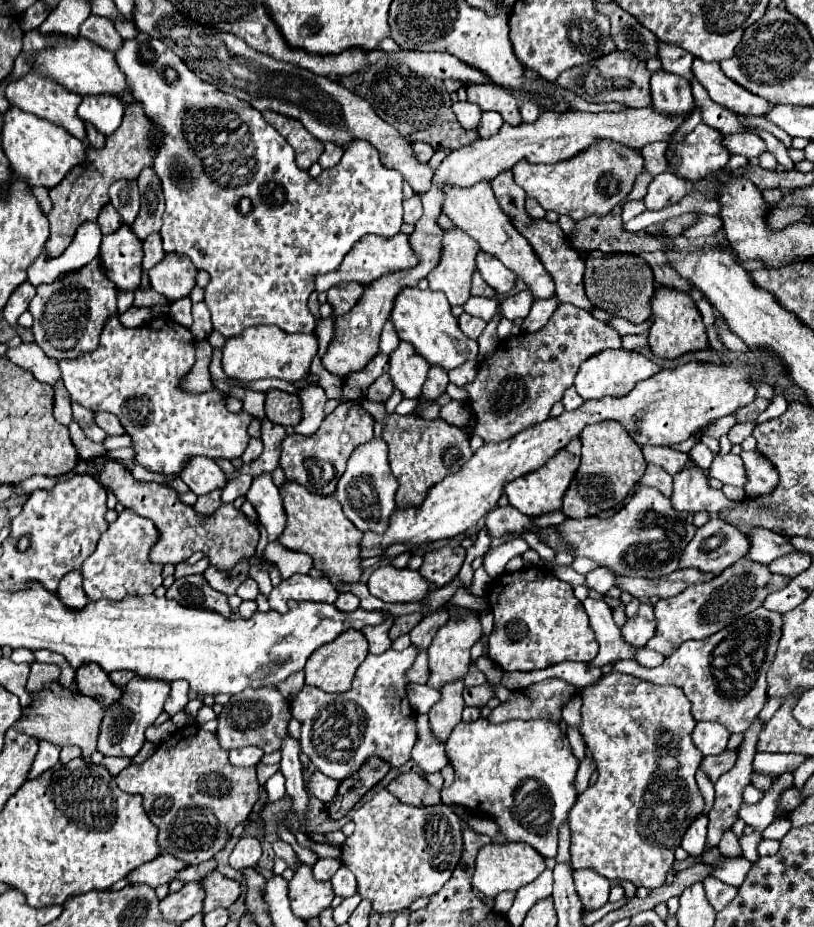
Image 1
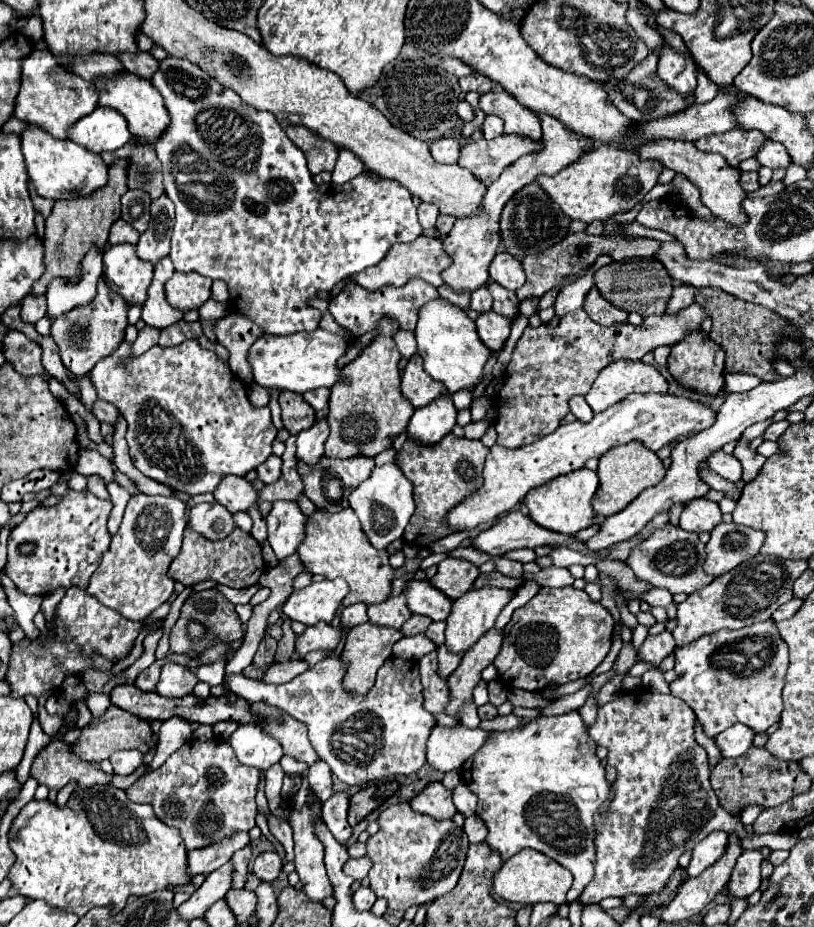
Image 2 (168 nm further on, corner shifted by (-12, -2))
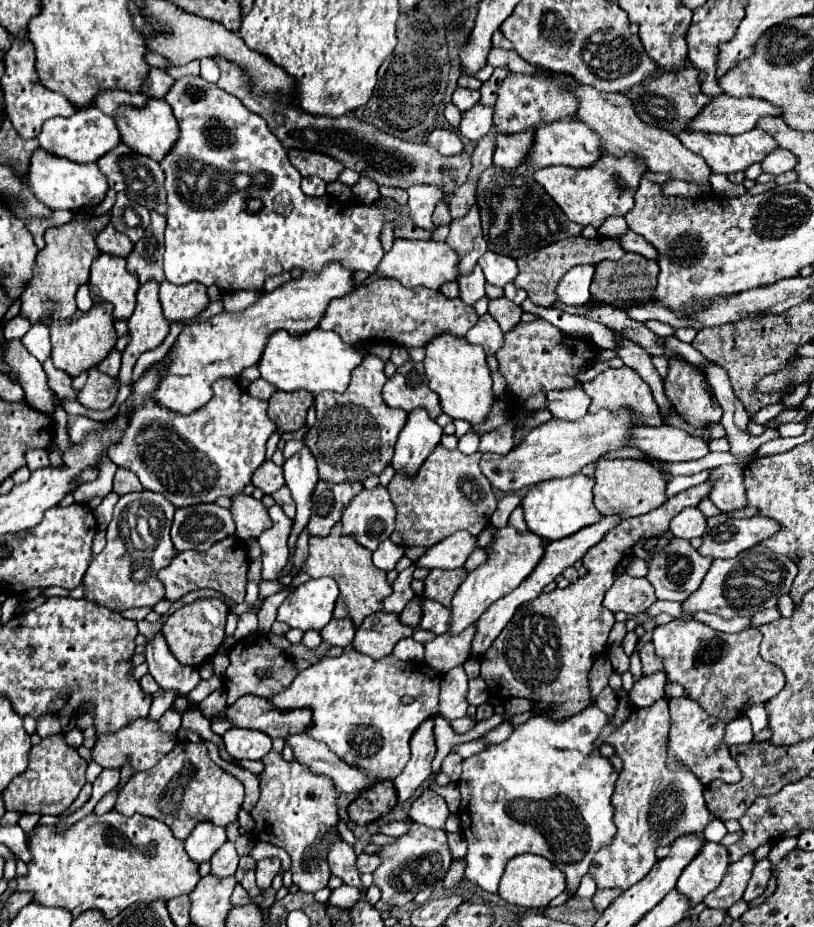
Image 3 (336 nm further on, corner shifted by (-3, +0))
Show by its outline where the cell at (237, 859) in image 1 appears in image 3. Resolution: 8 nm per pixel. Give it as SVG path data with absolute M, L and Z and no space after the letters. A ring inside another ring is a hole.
M277 857L259 861L257 867L255 867L255 871L257 871L257 887L259 887L261 891L269 889L269 887L271 887L271 881L273 881L273 877L279 873L279 869L281 869L281 861L279 861Z

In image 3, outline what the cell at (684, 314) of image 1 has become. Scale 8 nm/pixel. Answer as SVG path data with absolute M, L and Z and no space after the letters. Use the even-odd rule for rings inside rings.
M671 359L665 379L665 395L673 409L691 427L709 427L721 421L721 407L709 391L709 383L695 365Z

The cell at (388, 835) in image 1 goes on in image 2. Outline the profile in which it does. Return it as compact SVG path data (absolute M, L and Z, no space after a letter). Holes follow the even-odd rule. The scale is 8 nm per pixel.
M404 801L384 809L378 825L378 833L366 841L366 857L372 861L368 879L376 897L388 901L388 909L406 911L412 905L432 903L456 887L470 843L464 829L452 819L432 819L430 815L412 811Z

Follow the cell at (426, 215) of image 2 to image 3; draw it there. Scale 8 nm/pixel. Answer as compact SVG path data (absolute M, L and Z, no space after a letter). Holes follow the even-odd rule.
M413 185L407 189L409 193L409 209L417 227L435 231L431 223L431 215L435 205L441 201L441 189L435 185Z

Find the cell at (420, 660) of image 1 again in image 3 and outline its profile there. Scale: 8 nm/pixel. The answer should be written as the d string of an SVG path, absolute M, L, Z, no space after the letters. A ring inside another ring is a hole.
M471 625L457 635L445 633L435 637L433 641L427 641L423 661L437 673L447 673L453 667L463 665L471 655L471 643L473 643L475 631L477 627Z

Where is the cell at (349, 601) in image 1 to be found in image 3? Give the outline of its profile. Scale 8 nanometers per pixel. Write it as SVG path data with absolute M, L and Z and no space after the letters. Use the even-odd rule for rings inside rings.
M331 619L321 629L321 637L331 647L347 647L355 637L355 627L347 619Z

